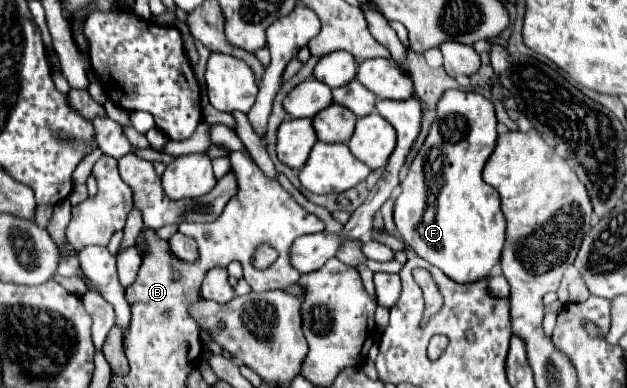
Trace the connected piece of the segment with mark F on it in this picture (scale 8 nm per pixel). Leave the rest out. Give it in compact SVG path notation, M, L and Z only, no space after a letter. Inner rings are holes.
M447 90L437 104L437 122L415 156L405 180L401 182L401 196L395 200L393 220L399 236L413 248L417 256L431 266L443 270L459 284L471 284L489 278L495 264L501 260L505 242L505 216L499 204L499 192L483 182L481 170L497 144L497 118L493 104L477 92Z

